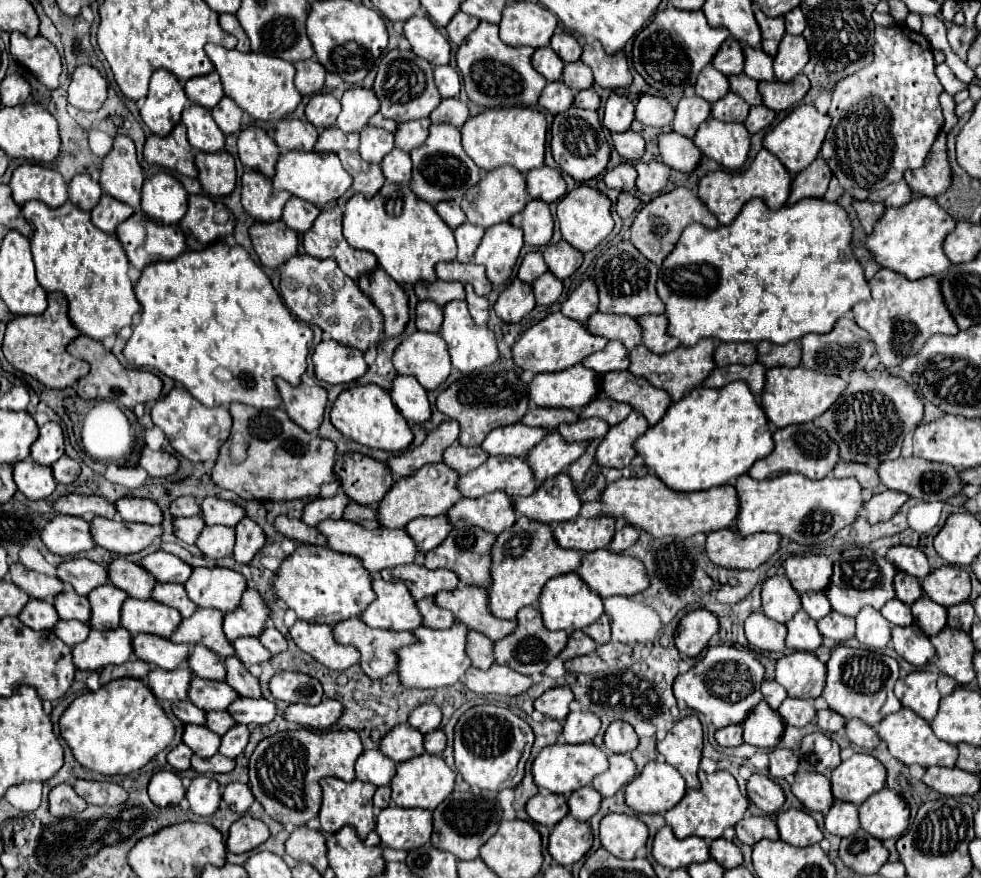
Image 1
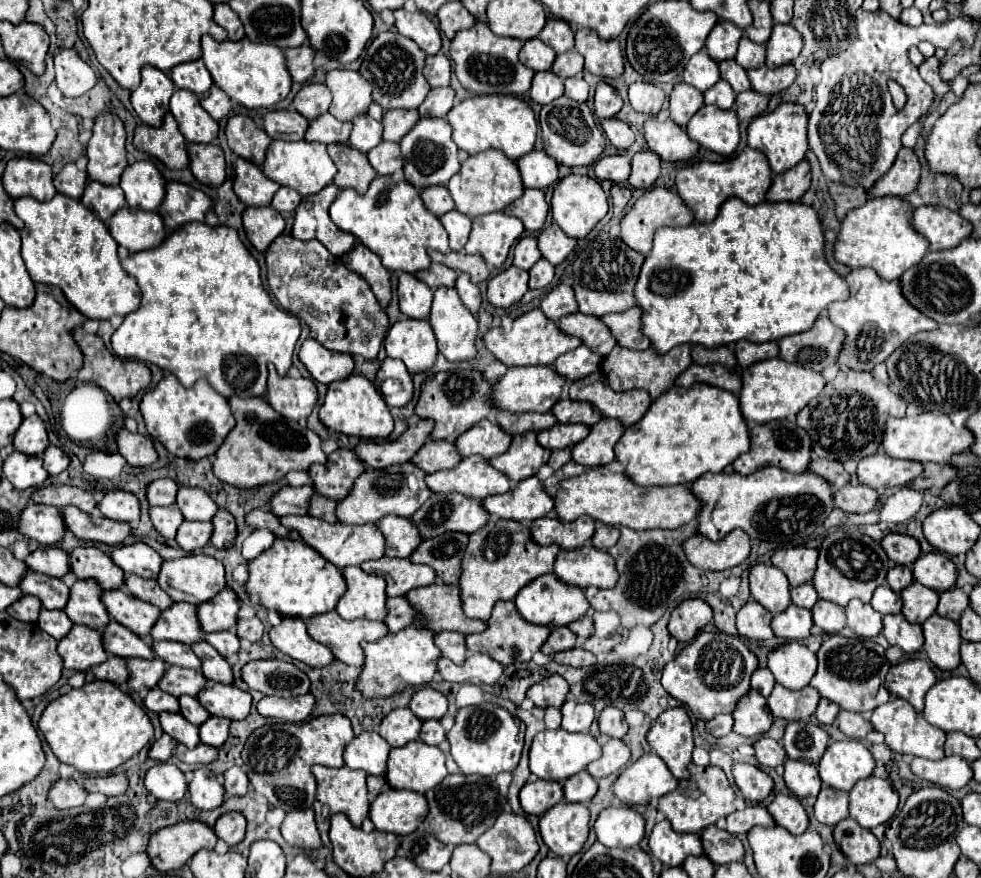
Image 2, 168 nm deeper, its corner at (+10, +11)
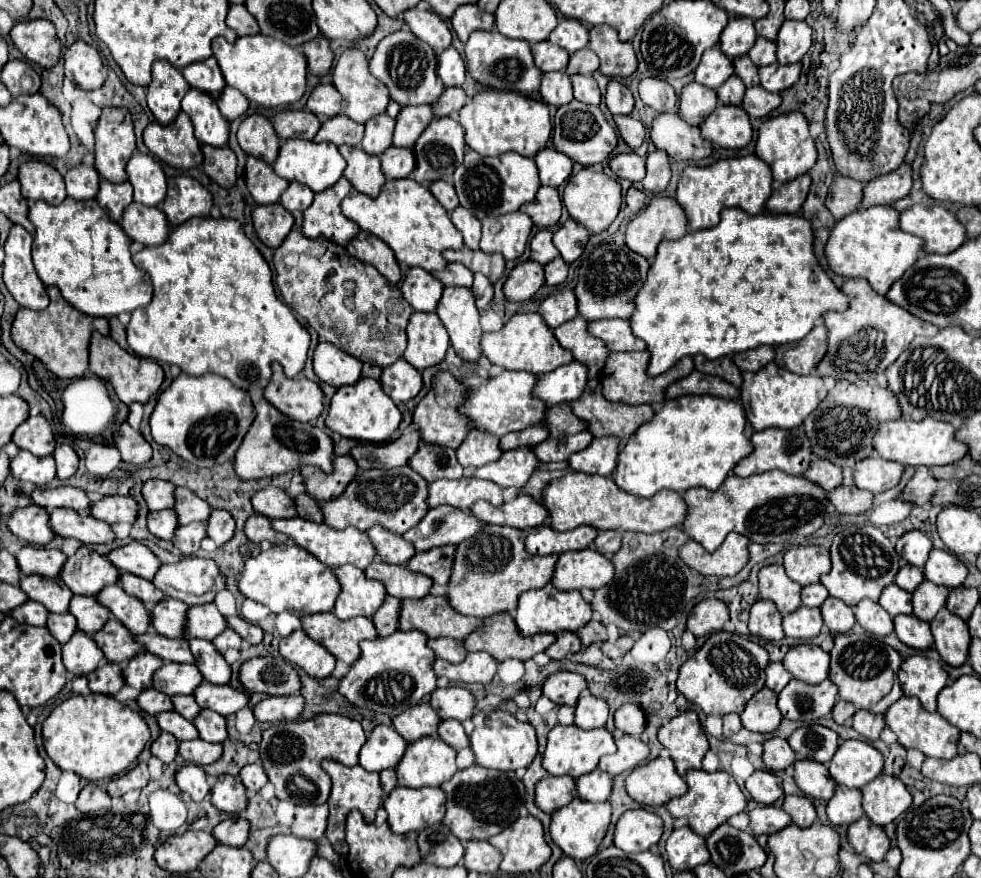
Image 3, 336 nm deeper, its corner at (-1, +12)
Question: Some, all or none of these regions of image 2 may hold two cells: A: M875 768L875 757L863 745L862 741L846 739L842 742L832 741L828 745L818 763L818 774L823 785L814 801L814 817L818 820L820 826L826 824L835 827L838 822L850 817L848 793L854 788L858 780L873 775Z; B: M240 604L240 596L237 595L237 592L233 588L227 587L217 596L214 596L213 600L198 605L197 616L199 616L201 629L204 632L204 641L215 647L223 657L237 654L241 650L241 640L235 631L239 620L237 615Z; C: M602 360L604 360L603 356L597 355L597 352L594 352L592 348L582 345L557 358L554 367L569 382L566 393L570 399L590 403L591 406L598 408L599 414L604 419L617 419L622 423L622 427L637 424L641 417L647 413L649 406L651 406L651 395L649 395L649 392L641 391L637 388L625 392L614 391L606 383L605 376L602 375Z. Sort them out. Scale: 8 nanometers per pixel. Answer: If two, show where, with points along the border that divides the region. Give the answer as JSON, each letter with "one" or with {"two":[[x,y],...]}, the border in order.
{"A":{"two":[[823,784],[836,788],[848,792]]},"B":{"two":[[234,630],[224,629],[204,633]]},"C":{"two":[[600,371],[592,371],[579,379],[569,382]]}}

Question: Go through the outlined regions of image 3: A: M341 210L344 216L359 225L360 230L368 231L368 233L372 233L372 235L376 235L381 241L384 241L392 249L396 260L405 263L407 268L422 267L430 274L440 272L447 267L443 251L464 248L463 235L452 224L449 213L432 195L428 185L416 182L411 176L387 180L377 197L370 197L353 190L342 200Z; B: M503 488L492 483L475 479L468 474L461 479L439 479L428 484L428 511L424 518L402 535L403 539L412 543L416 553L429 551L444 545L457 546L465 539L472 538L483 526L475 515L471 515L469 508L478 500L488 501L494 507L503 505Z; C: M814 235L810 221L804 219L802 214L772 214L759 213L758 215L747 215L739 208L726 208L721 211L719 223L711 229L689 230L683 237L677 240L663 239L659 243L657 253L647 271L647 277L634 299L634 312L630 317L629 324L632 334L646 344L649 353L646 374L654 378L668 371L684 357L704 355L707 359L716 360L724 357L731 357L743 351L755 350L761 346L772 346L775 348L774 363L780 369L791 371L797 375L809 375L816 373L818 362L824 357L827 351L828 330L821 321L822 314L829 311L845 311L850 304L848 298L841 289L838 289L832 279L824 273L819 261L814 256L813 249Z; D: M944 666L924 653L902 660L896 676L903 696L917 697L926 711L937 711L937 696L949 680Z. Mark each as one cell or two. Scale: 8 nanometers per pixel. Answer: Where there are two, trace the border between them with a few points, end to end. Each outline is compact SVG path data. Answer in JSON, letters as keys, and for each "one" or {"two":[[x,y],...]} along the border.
{"A":"one","B":{"two":[[429,509],[448,504],[452,507],[468,510]]},"C":{"two":[[820,322],[798,340],[776,347]]},"D":"one"}

